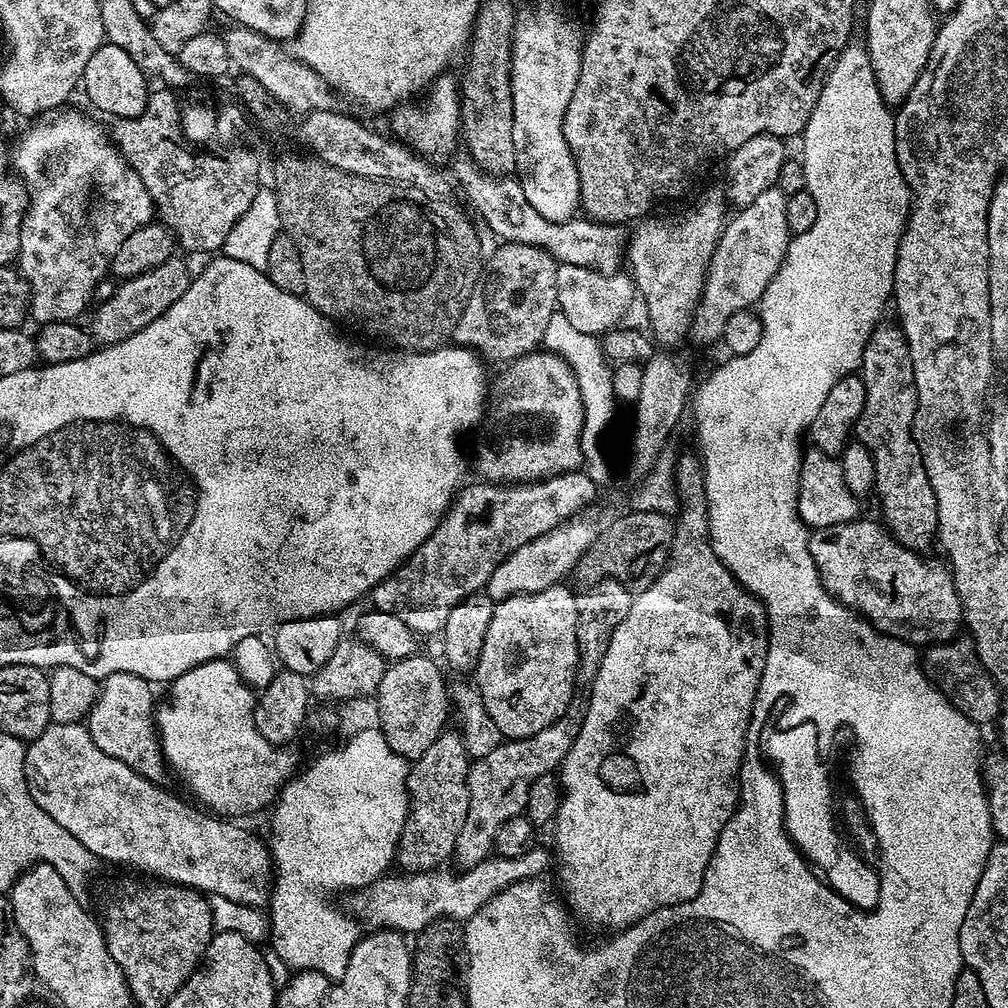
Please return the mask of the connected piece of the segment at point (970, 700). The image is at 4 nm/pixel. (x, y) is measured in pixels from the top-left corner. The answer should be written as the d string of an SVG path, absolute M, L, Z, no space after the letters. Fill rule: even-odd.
M953 638L947 642L931 645L927 649L929 660L922 665L922 671L929 681L938 689L939 695L947 700L958 712L963 712L969 720L997 719L1001 711L1001 693L991 676L980 667L974 655L974 649L967 639Z

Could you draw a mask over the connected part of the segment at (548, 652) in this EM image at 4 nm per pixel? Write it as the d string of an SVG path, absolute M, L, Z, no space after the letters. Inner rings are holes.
M565 586L547 588L525 596L511 596L499 601L492 609L490 630L486 630L485 642L488 648L496 648L496 652L488 652L496 664L504 664L504 680L512 680L516 676L516 684L504 684L504 688L520 688L524 696L516 696L520 700L520 708L536 708L540 716L548 716L552 724L559 716L567 712L576 688L576 663L580 661L576 645L576 617L578 615L578 600Z

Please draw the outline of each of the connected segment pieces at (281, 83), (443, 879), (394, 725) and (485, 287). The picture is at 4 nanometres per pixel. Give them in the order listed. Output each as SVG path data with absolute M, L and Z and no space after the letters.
M232 26L229 29L228 32L223 33L229 63L234 68L237 67L236 70L239 73L256 78L258 82L261 82L267 92L280 103L281 107L290 108L300 112L299 114L331 111L335 107L334 90L316 71L310 70L293 55L289 53L286 55L277 41L266 39L264 35L248 28Z
M537 846L518 858L493 855L478 862L478 866L457 871L457 876L445 870L400 874L404 876L385 875L359 893L359 919L364 919L372 930L395 930L405 934L421 932L427 924L433 924L436 920L467 922L479 908L490 902L490 898L514 882L543 877L548 868L548 856L550 860L549 849L547 852L543 846Z
M420 655L391 661L385 667L374 697L376 716L380 719L378 730L386 738L390 750L408 762L426 754L431 744L446 731L447 724L444 723L450 720L450 688L447 683L444 685L441 665L436 665L428 656Z
M501 243L499 247L489 258L488 273L485 276L483 273L482 279L477 283L468 305L458 318L451 339L461 348L474 350L485 361L493 360L494 363L503 365L541 347L541 333L554 311L555 272L558 264L550 253L534 245Z

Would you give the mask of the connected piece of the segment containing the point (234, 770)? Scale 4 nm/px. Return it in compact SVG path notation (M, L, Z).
M221 658L219 660L207 660L204 664L198 665L196 668L191 668L190 671L182 673L177 680L171 681L168 692L168 697L155 709L155 722L159 731L160 744L164 750L164 759L167 760L167 767L177 772L180 775L180 780L189 788L190 791L196 795L195 803L203 806L209 813L215 814L221 818L240 818L236 816L244 816L247 812L256 812L259 808L264 808L273 803L277 799L278 793L283 789L284 785L289 780L297 775L298 767L296 768L296 756L288 746L277 746L266 742L266 738L262 738L262 734L258 734L258 726L254 726L254 714L252 709L254 707L251 699L244 700L244 693L246 688L242 678L239 676L239 671L236 665L229 662L227 659Z

